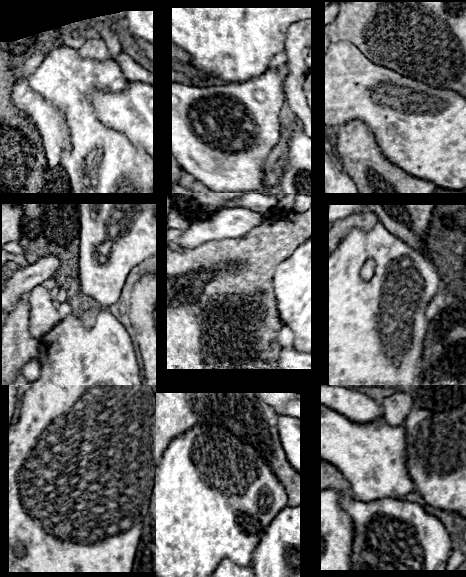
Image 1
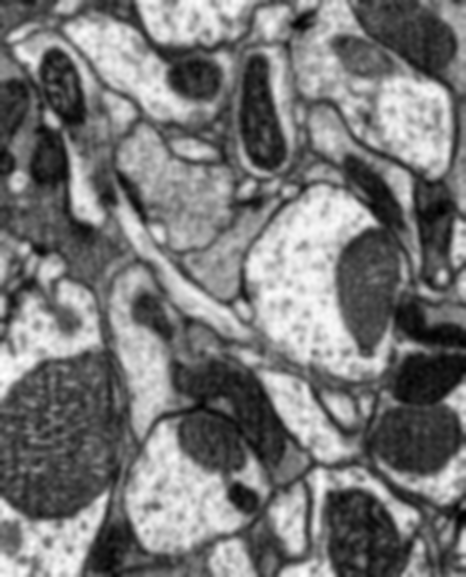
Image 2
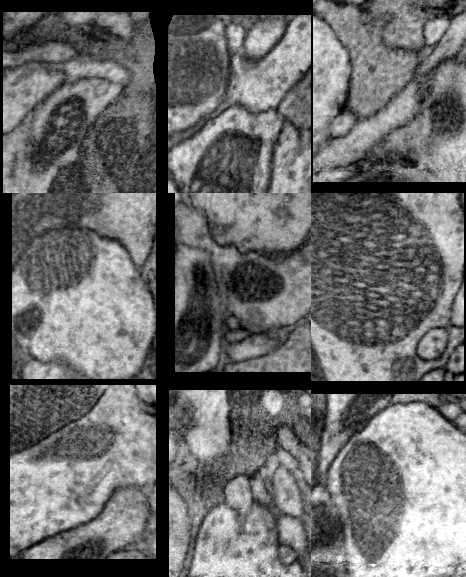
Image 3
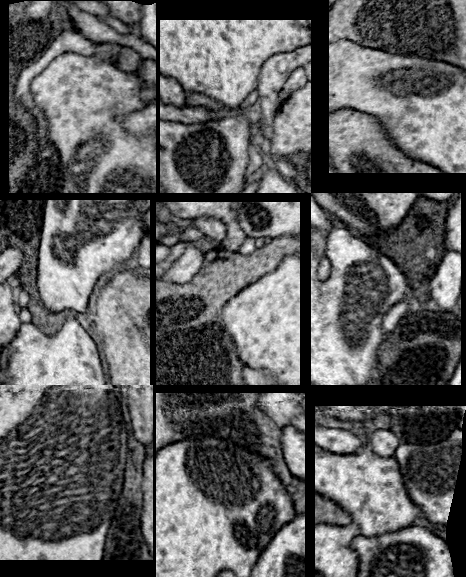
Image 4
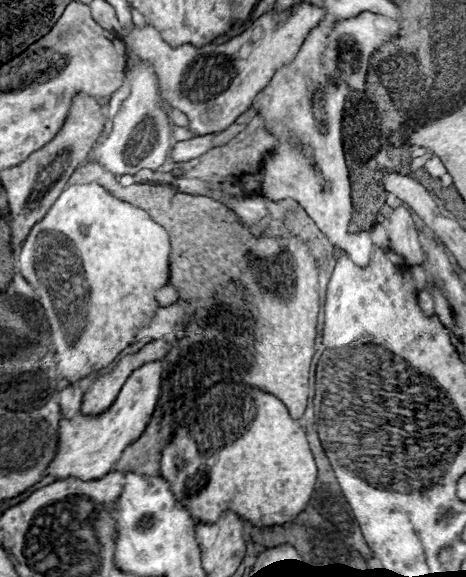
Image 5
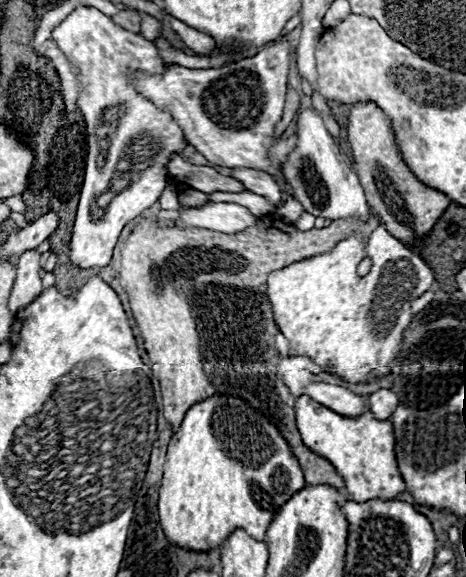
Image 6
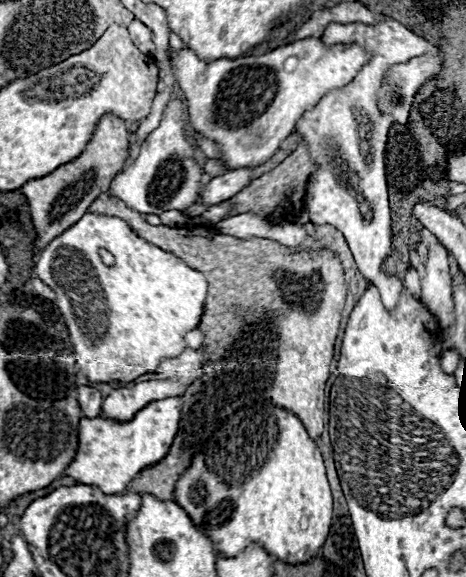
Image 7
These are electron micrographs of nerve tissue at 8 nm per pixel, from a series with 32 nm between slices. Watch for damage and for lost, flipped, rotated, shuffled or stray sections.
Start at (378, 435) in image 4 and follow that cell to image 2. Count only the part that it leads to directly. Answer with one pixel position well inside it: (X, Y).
(365, 403)

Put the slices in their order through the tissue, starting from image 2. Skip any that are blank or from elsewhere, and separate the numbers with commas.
2, 3, 5, 7, 1, 6, 4

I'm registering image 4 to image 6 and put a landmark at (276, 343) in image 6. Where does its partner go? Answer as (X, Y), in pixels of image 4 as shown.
(242, 376)

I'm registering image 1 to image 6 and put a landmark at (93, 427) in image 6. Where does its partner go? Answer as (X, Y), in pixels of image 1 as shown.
(109, 432)

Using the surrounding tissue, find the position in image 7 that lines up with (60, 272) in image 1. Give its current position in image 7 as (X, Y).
(412, 221)

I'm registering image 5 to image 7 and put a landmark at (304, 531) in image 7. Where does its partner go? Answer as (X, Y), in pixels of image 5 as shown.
(278, 493)

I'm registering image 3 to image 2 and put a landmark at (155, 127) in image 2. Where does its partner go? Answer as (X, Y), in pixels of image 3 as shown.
(295, 327)

